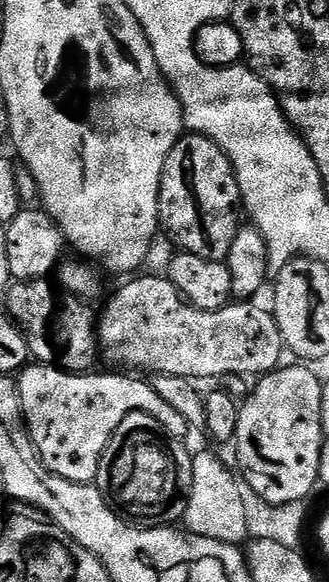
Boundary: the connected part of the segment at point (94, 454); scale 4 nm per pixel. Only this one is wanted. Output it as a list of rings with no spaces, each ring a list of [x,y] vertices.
[[[30,364],[20,371],[16,379],[17,395],[21,401],[21,414],[25,418],[25,428],[29,431],[38,456],[41,457],[41,463],[51,472],[55,472],[55,476],[72,482],[92,483],[96,479],[97,470],[101,466],[101,457],[115,428],[119,428],[119,424],[123,424],[123,420],[136,410],[147,416],[155,416],[162,428],[173,438],[188,439],[187,436],[191,433],[189,422],[183,420],[183,416],[179,416],[179,412],[175,412],[175,408],[171,408],[171,404],[167,404],[167,400],[163,400],[163,396],[159,396],[159,392],[155,392],[155,388],[148,381],[140,382],[137,379],[140,377],[126,376],[121,372],[97,373],[69,374],[55,366]]]

